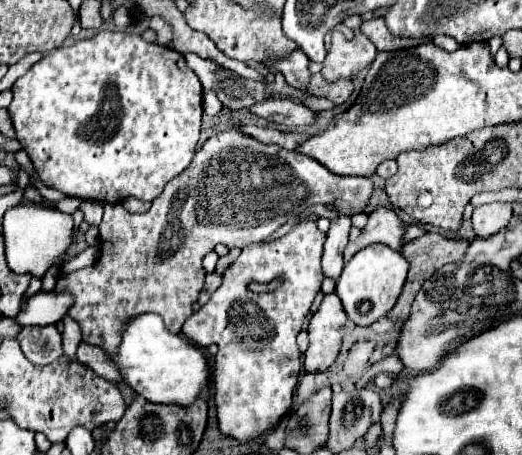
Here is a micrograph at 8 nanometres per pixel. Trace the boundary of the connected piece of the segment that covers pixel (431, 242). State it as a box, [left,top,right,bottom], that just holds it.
[392,233,470,331]

